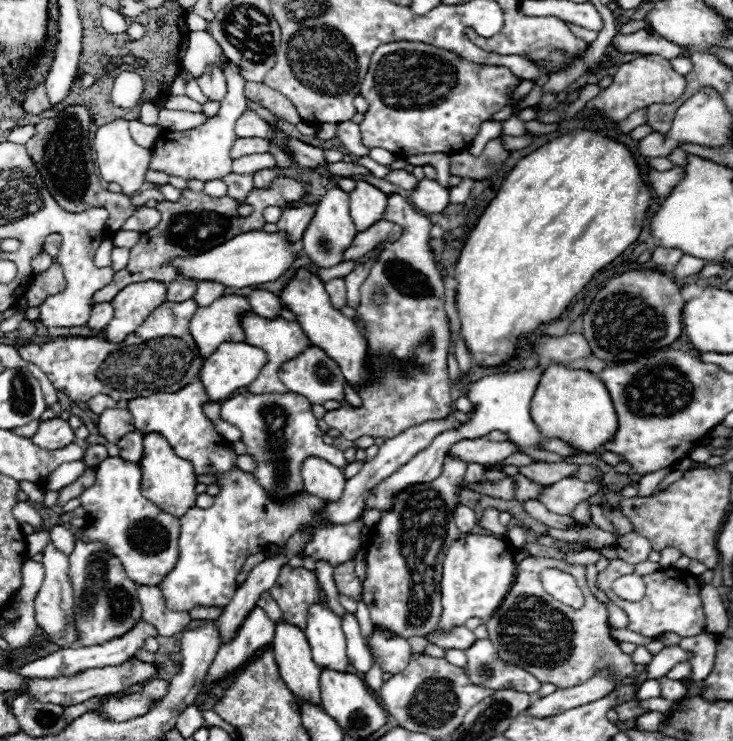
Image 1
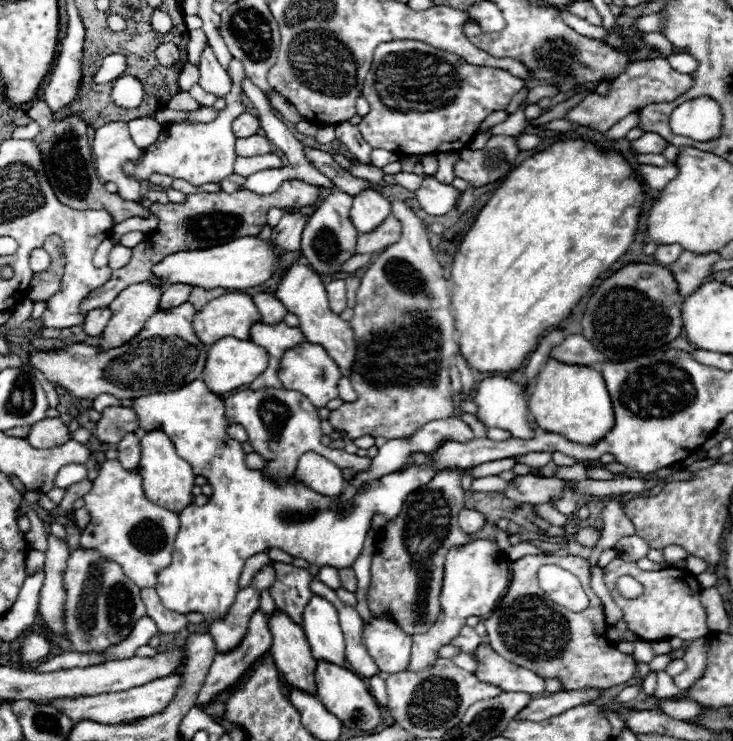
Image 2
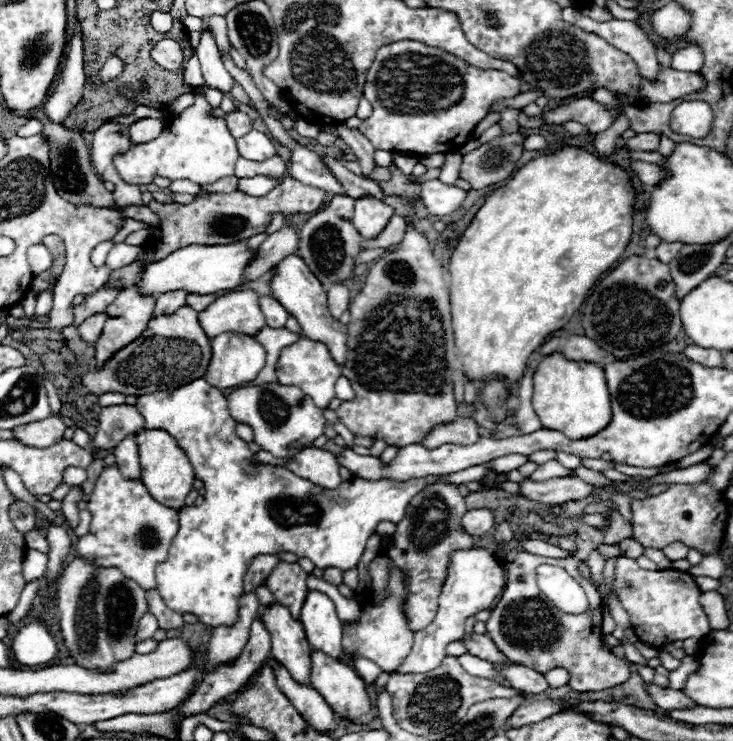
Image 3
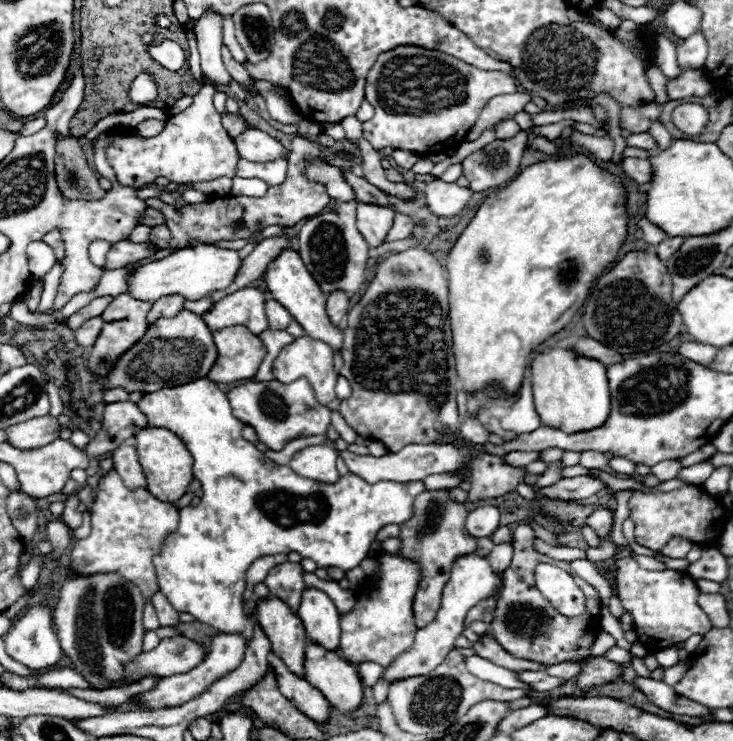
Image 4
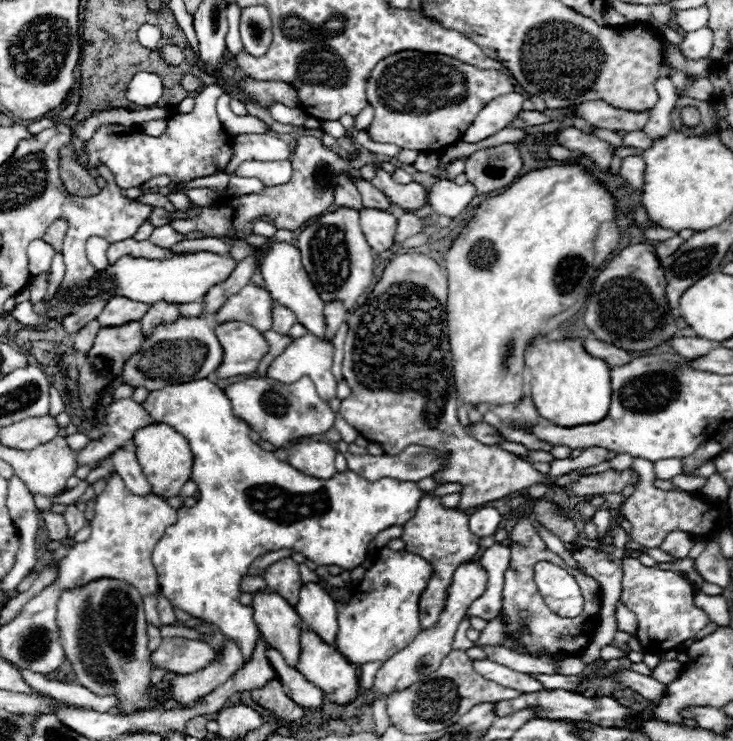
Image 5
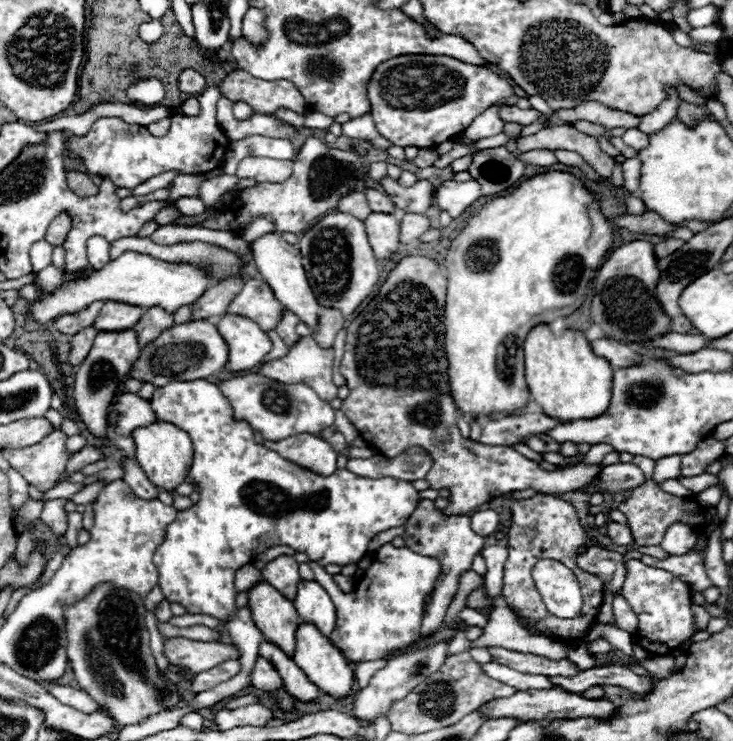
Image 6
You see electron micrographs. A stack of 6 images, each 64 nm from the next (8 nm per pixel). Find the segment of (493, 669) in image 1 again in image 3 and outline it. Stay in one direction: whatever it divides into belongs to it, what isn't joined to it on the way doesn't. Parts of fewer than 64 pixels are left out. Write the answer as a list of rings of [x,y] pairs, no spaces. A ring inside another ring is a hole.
[[[498,666],[498,668],[510,680],[512,688],[522,690],[524,694],[540,694],[550,688],[546,682],[546,676],[540,672],[534,672],[532,668],[526,668],[526,666]]]

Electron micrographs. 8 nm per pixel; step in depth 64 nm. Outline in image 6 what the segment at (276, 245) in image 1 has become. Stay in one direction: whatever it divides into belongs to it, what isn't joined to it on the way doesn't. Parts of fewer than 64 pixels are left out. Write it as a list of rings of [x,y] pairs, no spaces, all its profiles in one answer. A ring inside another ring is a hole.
[[[126,252],[120,258],[108,262],[102,270],[90,270],[58,288],[54,292],[42,292],[36,284],[26,284],[22,288],[22,298],[28,302],[28,314],[38,324],[48,324],[62,314],[76,314],[86,310],[92,302],[124,302],[136,304],[140,308],[166,308],[168,312],[176,312],[180,306],[194,304],[208,288],[212,280],[202,270],[190,264],[172,264],[146,254]]]

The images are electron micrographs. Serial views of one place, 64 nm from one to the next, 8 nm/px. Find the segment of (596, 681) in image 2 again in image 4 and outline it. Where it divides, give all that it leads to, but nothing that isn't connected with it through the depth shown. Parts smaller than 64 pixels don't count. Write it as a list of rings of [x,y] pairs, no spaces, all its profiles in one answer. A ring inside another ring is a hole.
[[[518,524],[516,530],[512,532],[514,554],[512,554],[512,562],[510,562],[508,570],[502,576],[504,584],[502,584],[502,592],[498,598],[498,608],[494,612],[494,620],[490,622],[496,642],[518,658],[536,660],[536,662],[548,664],[548,666],[558,664],[558,662],[566,662],[566,660],[584,662],[582,672],[576,676],[576,684],[582,690],[588,690],[590,686],[600,686],[608,680],[618,678],[620,668],[616,662],[610,662],[602,656],[590,658],[590,646],[596,638],[596,632],[600,630],[600,618],[596,618],[596,616],[600,616],[600,608],[602,608],[596,588],[590,586],[586,580],[582,580],[576,572],[573,572],[569,562],[554,560],[546,554],[536,552],[534,540],[536,540],[536,536],[532,534],[528,524]],[[540,562],[550,562],[550,564],[570,572],[574,576],[574,580],[578,584],[582,584],[582,590],[586,596],[586,612],[582,616],[568,618],[562,614],[552,614],[550,602],[546,598],[542,598],[542,594],[538,592],[536,582],[534,582],[534,568]]]

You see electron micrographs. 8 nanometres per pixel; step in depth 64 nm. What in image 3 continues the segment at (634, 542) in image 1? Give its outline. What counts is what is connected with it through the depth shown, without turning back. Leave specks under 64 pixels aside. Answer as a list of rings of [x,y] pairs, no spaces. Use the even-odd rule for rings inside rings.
[[[624,538],[624,540],[618,544],[618,548],[620,548],[626,556],[630,556],[630,558],[642,556],[642,546],[640,546],[636,540],[632,540],[632,538]]]

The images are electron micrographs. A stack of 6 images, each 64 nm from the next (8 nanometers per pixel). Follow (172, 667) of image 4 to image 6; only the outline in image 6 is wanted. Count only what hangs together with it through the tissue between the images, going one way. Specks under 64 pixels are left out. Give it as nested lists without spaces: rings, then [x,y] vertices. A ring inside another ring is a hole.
[[[170,638],[164,642],[164,654],[170,664],[186,672],[206,672],[226,660],[238,660],[240,652],[234,644],[222,642],[196,642],[186,638]]]

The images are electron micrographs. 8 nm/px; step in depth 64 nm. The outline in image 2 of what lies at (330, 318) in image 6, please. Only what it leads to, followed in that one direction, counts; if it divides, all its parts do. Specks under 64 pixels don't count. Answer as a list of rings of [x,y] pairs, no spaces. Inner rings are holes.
[[[330,280],[326,284],[326,292],[328,292],[330,310],[334,314],[342,314],[346,310],[346,284],[344,284],[344,280]]]

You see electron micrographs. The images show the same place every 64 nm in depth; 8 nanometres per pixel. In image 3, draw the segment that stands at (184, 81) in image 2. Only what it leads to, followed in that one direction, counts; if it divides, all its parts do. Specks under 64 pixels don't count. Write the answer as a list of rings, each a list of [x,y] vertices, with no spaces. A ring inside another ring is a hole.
[[[196,52],[188,58],[188,62],[186,62],[184,66],[184,80],[186,80],[186,84],[190,84],[190,86],[202,86],[204,76],[202,76],[202,72],[200,72],[200,62]]]

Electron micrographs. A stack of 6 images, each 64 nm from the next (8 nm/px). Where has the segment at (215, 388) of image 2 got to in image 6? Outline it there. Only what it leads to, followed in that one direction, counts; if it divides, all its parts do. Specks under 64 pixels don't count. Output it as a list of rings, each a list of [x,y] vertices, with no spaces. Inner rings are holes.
[[[226,314],[216,322],[216,326],[230,348],[226,364],[228,370],[238,372],[254,368],[272,350],[272,342],[266,332],[244,316]]]

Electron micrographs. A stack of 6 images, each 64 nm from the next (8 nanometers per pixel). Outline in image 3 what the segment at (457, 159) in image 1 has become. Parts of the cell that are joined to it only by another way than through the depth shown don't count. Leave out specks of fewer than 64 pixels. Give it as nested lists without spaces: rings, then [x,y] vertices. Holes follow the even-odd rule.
[[[508,134],[498,136],[496,140],[484,144],[482,148],[466,154],[460,166],[460,178],[468,180],[474,190],[482,190],[486,186],[508,180],[516,162],[524,152],[524,136]]]

